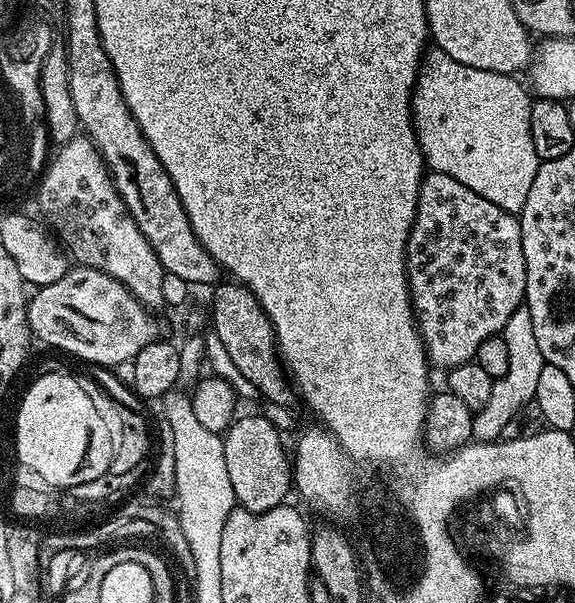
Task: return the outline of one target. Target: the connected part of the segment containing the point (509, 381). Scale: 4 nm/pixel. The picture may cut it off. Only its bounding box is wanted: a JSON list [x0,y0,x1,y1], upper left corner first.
[474,308,546,442]

